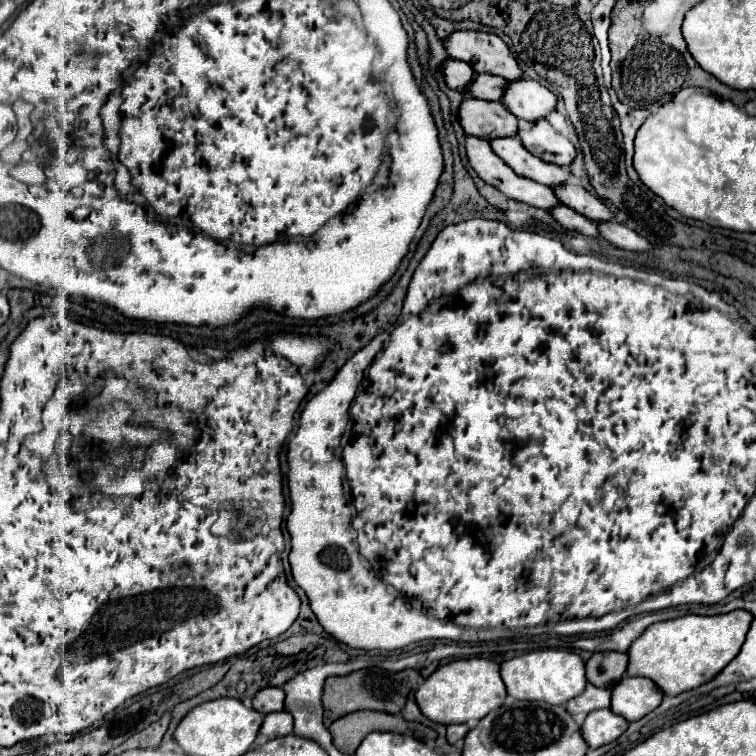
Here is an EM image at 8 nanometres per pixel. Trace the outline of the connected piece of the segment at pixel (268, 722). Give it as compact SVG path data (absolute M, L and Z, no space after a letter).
M288 711L268 713L260 727L260 733L264 733L268 739L276 739L276 737L284 737L292 733L292 727L294 727L294 719Z

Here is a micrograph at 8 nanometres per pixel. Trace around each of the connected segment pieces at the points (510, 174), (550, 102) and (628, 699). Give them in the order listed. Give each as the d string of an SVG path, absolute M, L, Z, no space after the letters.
M466 135L466 153L468 153L470 165L478 173L478 177L484 179L486 183L490 183L492 187L496 187L498 191L504 191L504 195L508 195L508 199L516 199L516 201L522 201L526 205L540 207L540 209L546 209L546 211L552 211L552 207L560 205L560 201L556 199L556 195L554 195L552 189L548 189L548 187L544 187L544 185L540 185L540 183L536 183L532 179L516 175L506 163L502 163L502 159L492 151L492 147L490 147L488 141L472 137L472 135Z
M520 79L508 83L504 93L504 103L522 123L536 123L536 119L546 119L556 111L556 95L532 79Z
M624 677L612 689L612 711L628 721L642 719L662 703L662 689L646 677Z

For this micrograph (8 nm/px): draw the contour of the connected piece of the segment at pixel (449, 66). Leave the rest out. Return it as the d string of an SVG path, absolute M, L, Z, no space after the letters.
M450 59L444 63L442 67L444 75L446 75L446 83L450 89L458 91L458 93L466 93L466 87L470 87L472 79L476 77L476 73L472 71L472 67L468 67L468 63L464 61L456 61Z

